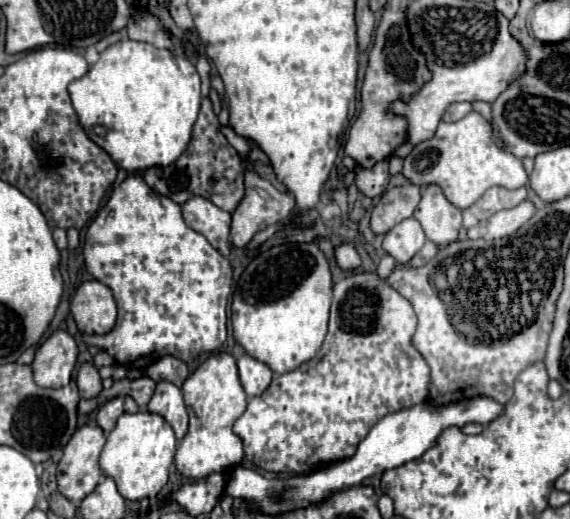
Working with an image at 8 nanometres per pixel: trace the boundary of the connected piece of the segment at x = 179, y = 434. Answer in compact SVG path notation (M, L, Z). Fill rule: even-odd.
M158 382L154 396L148 402L148 410L160 414L176 432L176 438L182 440L188 430L188 412L182 400L182 390L172 382Z

